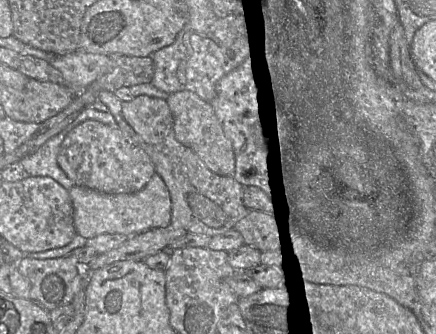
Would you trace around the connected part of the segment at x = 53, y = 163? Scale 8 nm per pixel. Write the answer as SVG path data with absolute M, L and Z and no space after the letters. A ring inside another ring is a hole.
M65 130L49 139L36 152L25 156L19 163L30 177L50 177L70 191L75 183L60 168L57 156L65 138Z

